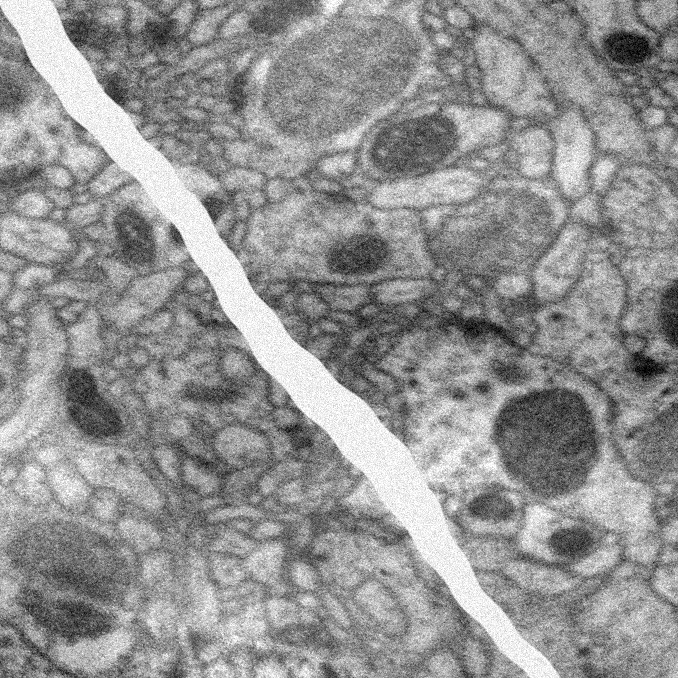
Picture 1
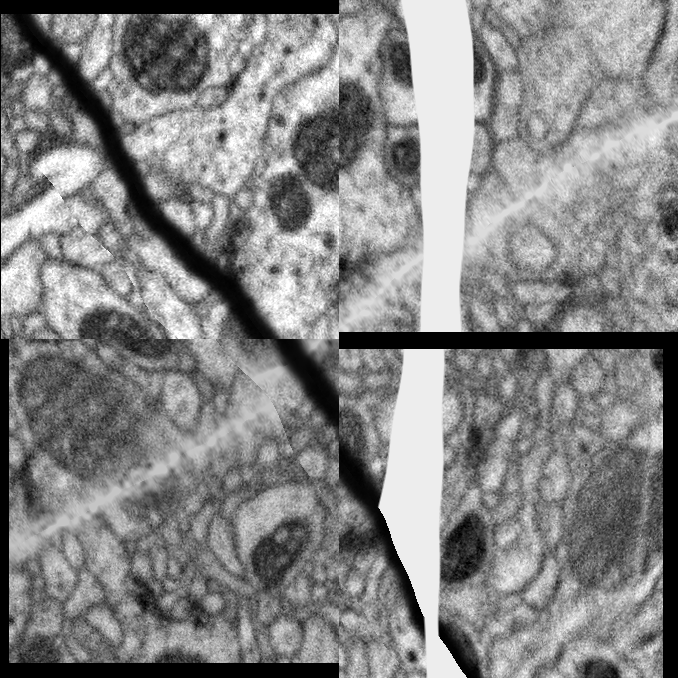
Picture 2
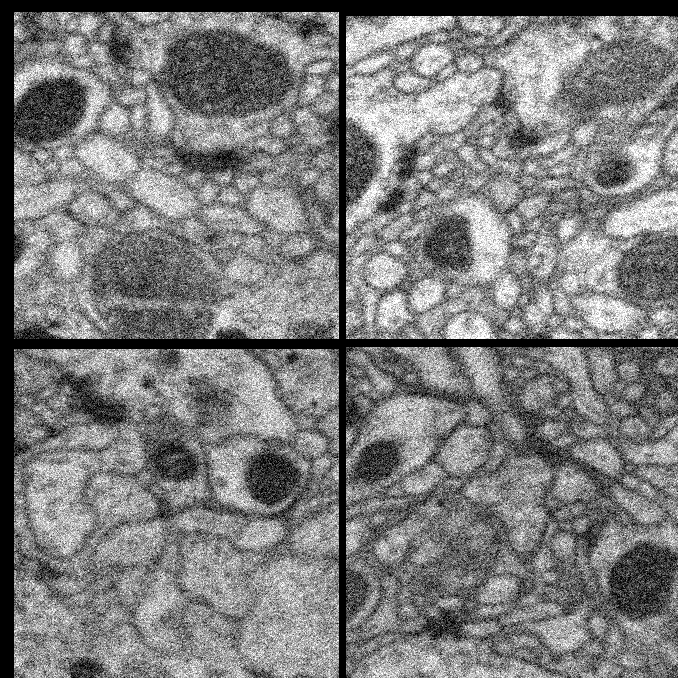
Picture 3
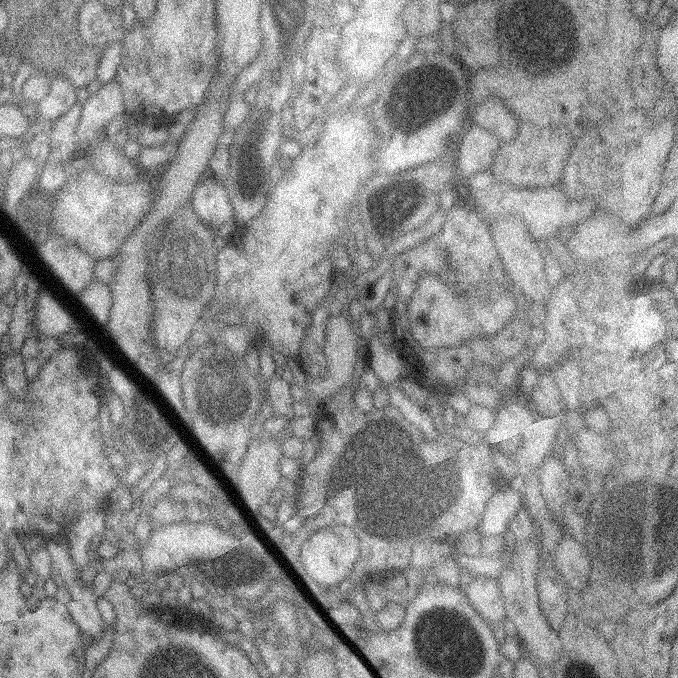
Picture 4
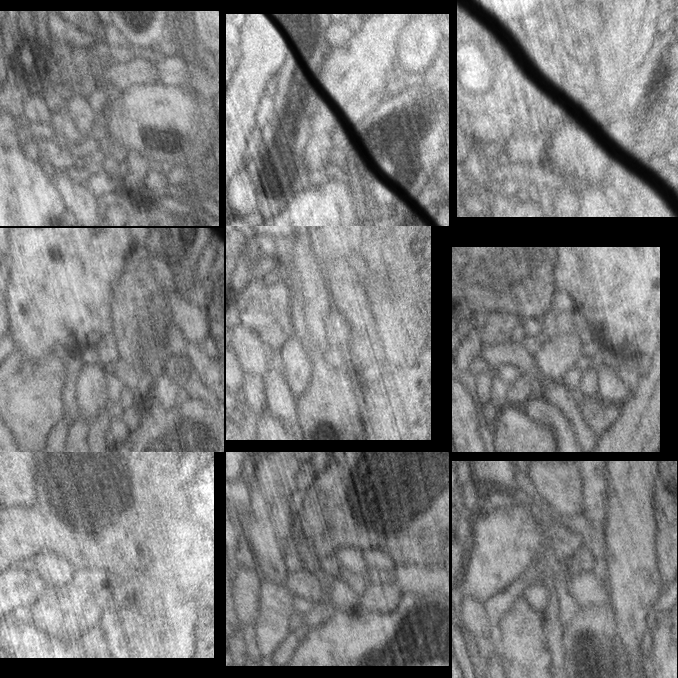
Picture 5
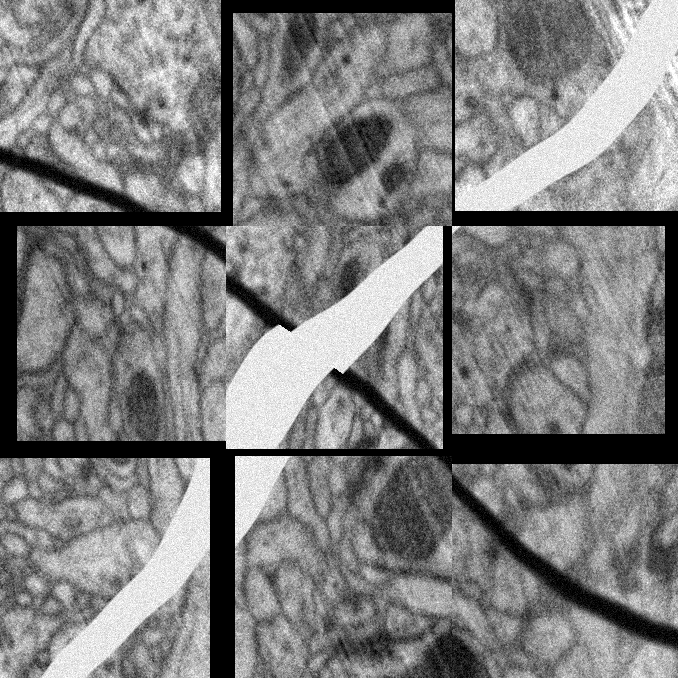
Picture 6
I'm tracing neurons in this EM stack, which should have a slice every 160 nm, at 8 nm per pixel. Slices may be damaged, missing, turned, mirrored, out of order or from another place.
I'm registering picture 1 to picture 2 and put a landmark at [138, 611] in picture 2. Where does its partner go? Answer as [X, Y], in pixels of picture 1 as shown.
[140, 41]

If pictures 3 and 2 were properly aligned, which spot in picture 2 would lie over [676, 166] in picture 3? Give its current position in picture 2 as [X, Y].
[156, 348]

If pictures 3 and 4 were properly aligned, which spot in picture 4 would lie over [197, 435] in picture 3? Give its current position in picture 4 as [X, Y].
[395, 162]

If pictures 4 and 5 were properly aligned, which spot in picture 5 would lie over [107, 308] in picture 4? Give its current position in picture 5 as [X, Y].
[601, 513]

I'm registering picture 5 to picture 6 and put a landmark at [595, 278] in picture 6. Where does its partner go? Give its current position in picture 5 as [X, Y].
[591, 52]

